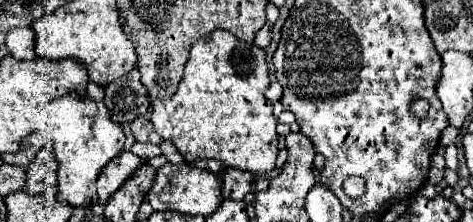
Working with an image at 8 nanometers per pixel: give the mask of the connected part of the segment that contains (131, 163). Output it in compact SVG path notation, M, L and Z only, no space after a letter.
M121 152L115 156L103 170L101 176L97 178L97 204L105 204L111 194L141 166L143 160L135 156L133 152Z

